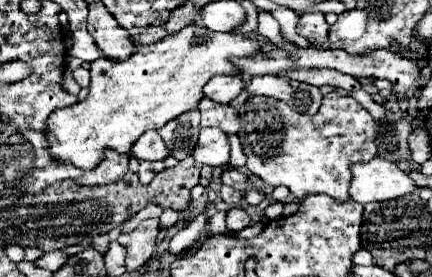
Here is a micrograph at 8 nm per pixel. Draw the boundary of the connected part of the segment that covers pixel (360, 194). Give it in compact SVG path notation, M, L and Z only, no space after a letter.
M376 157L368 163L356 163L352 167L350 197L362 205L404 197L414 189L414 181L392 161Z

